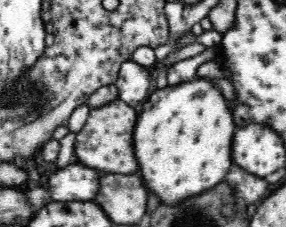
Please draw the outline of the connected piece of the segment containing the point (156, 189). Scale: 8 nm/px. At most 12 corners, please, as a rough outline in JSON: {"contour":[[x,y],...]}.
{"contour":[[207,78],[153,88],[133,152],[165,206],[224,182],[237,127]]}

